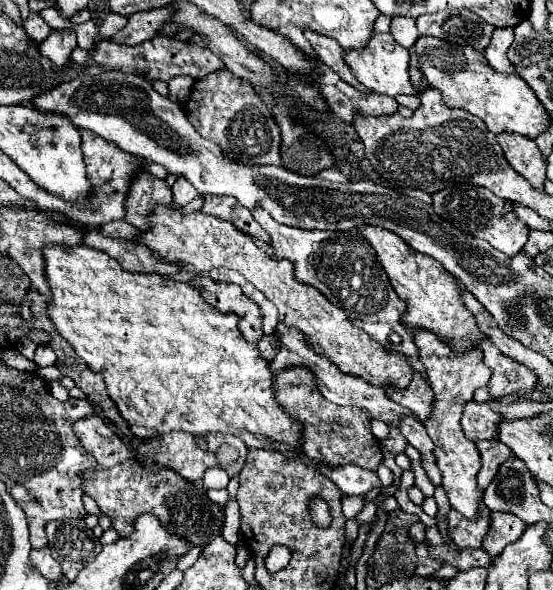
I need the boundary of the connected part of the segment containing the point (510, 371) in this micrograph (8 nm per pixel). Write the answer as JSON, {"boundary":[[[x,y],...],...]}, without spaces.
{"boundary":[[[488,338],[480,342],[480,348],[484,352],[484,364],[492,370],[492,378],[488,384],[490,398],[498,400],[508,394],[524,396],[526,392],[534,390],[536,374],[532,370],[514,362],[512,358],[504,358]]]}

